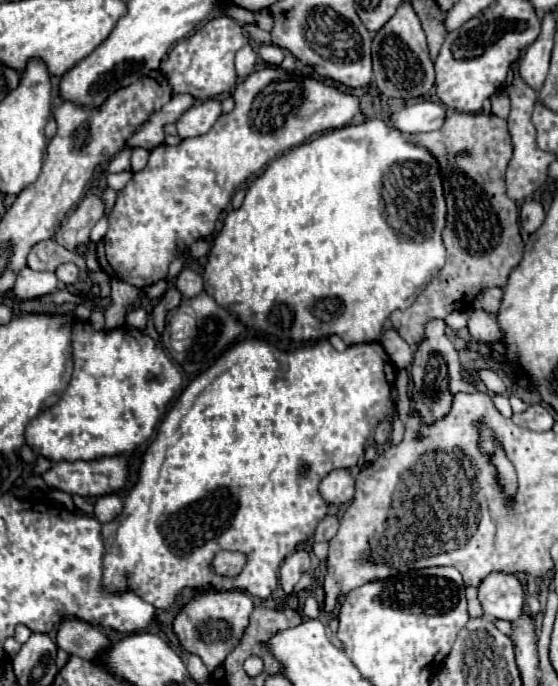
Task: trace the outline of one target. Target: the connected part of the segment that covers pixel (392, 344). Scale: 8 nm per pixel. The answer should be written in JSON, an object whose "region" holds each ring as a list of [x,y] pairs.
{"region":[[[384,331],[382,345],[398,369],[406,369],[412,363],[412,347],[394,331]]]}

